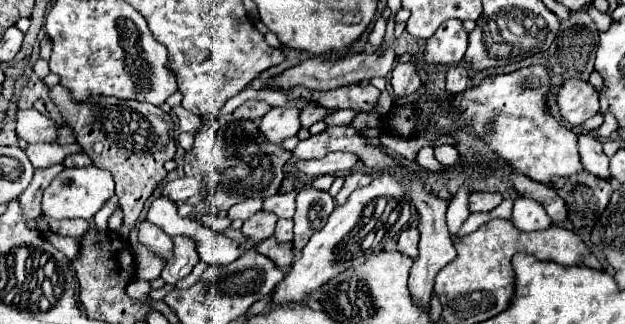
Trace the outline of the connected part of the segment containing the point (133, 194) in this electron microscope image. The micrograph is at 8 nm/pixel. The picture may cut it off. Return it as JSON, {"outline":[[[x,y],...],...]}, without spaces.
{"outline":[[[63,85],[51,87],[49,93],[55,105],[59,107],[63,119],[67,121],[67,125],[75,129],[77,143],[93,159],[95,167],[103,167],[111,171],[115,181],[115,195],[125,215],[123,225],[113,233],[119,235],[123,241],[127,241],[131,229],[139,221],[139,213],[147,197],[167,175],[163,163],[173,159],[175,155],[175,143],[171,137],[171,127],[165,121],[167,119],[165,113],[151,103],[105,97],[105,95],[93,95],[85,101],[75,101],[71,91],[67,91],[67,87]]]}

